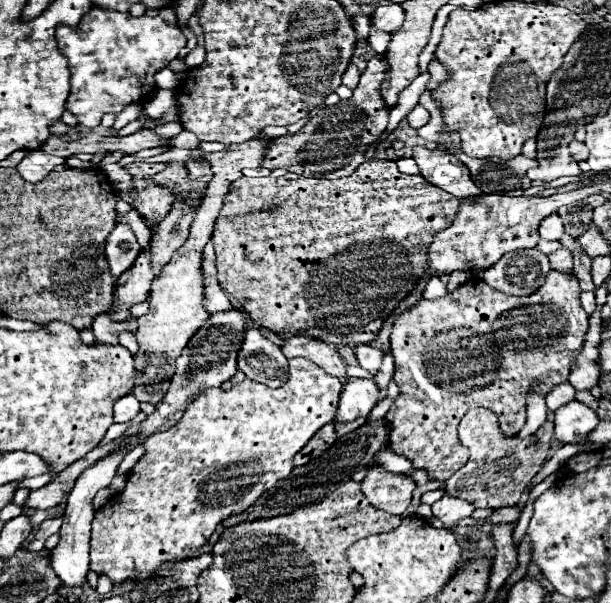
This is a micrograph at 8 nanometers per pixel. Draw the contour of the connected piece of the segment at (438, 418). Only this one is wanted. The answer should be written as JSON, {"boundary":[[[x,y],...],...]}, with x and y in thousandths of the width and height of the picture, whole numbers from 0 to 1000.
{"boundary":[[[903,448],[890,474],[867,491],[831,491],[773,461],[743,484],[714,498],[687,498],[681,507],[648,524],[638,584],[648,604],[642,630],[651,637],[655,653],[628,690],[638,703],[638,743],[664,756],[678,776],[694,776],[710,796],[727,799],[766,763],[766,746],[750,730],[750,700],[769,677],[789,673],[805,680],[825,720],[848,720],[861,700],[861,643],[881,630],[894,637],[894,650],[900,650],[903,640],[926,633],[936,587],[953,577],[962,547],[962,521],[949,507],[946,491],[949,474],[936,451],[920,454]]]}

